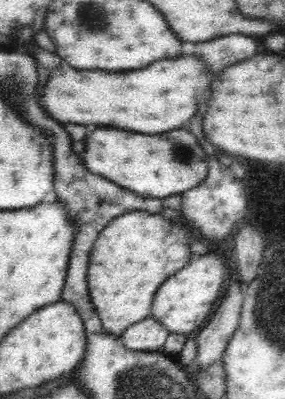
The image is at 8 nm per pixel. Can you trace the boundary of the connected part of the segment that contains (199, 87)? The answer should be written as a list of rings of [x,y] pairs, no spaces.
[[[182,55],[178,59],[162,59],[154,61],[154,65],[148,65],[146,69],[136,71],[122,71],[122,73],[106,73],[106,71],[64,71],[60,75],[49,76],[48,83],[36,102],[45,108],[46,113],[52,115],[60,123],[78,123],[78,125],[108,125],[118,129],[128,129],[136,133],[164,133],[166,129],[178,129],[184,123],[188,123],[194,115],[200,103],[206,103],[212,93],[212,79],[208,79],[207,66],[195,55]]]

